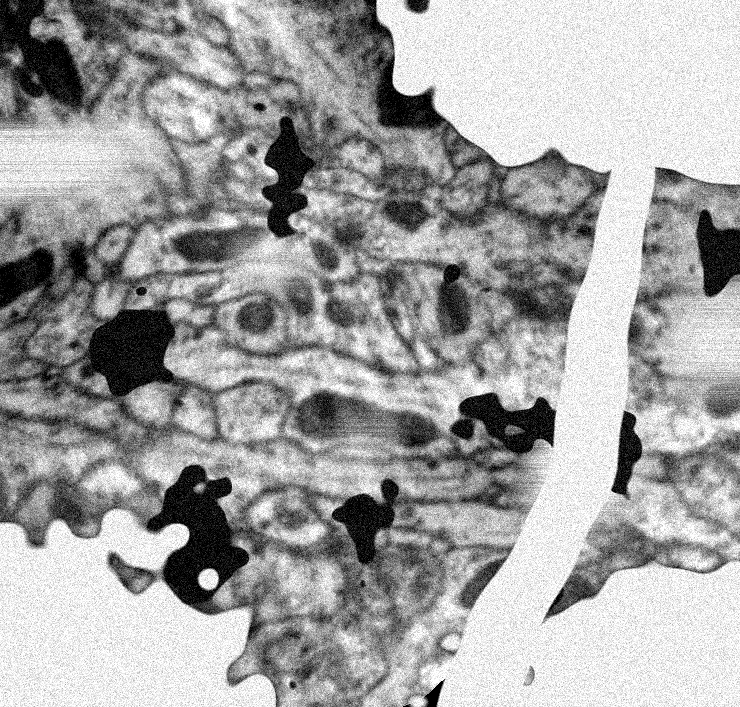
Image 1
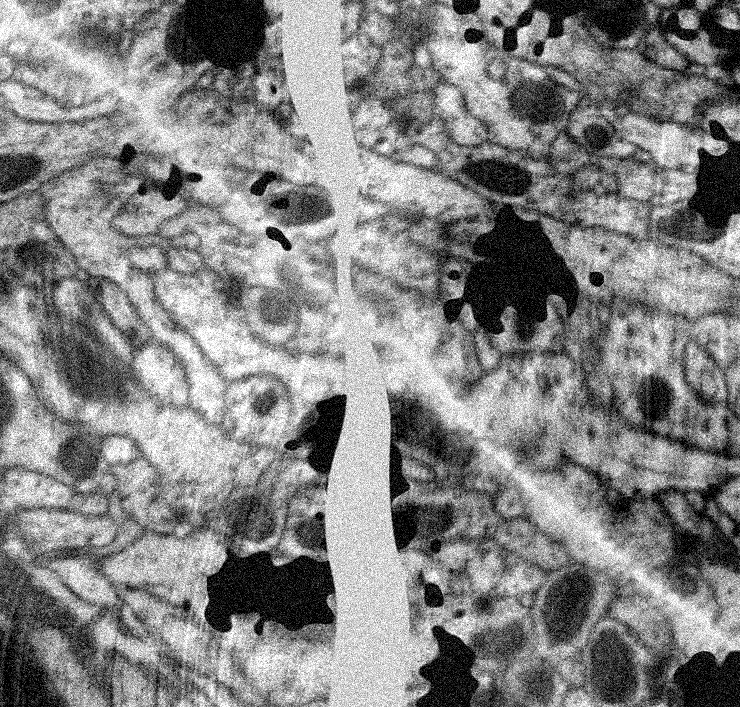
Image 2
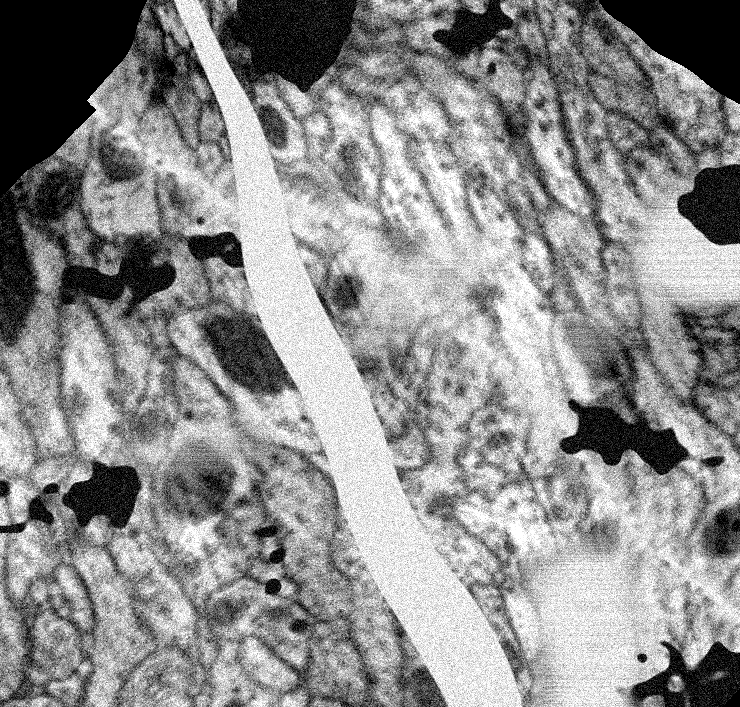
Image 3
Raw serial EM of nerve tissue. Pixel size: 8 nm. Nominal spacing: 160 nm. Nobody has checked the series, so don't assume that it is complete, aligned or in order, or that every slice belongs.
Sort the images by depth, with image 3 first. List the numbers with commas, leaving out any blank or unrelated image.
3, 2, 1

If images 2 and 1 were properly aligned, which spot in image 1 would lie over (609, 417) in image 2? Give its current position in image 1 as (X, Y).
(645, 386)

